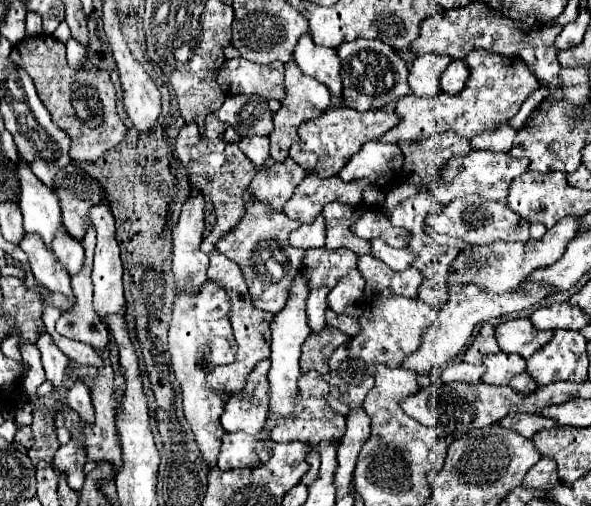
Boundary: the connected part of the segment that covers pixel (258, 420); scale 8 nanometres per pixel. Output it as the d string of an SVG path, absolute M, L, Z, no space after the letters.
M270 359L256 363L256 367L246 377L244 389L228 397L224 413L220 417L226 431L230 433L244 431L250 435L258 435L264 429L268 417L268 393L270 393L268 369Z

